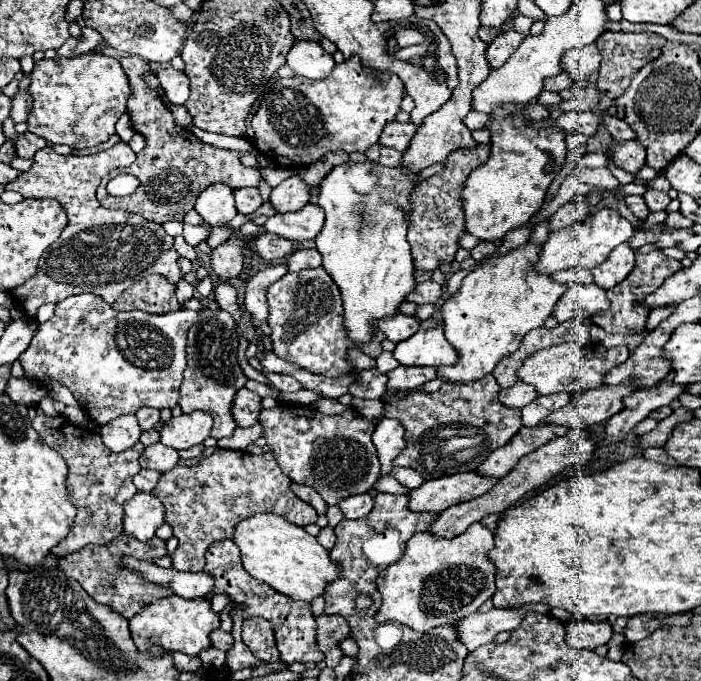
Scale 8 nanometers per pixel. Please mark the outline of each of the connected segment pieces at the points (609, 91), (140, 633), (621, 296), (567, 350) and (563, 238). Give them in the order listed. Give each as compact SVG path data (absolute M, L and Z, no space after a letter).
M606 31L598 37L596 47L602 55L602 69L598 75L598 89L604 93L608 99L618 99L626 87L630 85L632 77L650 61L658 59L662 53L662 47L666 45L666 39L662 35L650 33L650 31L640 31L640 33L626 33L626 31Z
M170 595L166 599L152 599L142 611L130 619L130 631L138 651L148 651L150 647L160 647L162 653L182 651L186 655L198 655L202 649L210 647L210 631L220 627L220 615L210 609L206 599L182 599Z
M650 251L650 253L636 253L636 265L630 271L630 275L618 283L616 287L610 289L608 297L610 297L610 307L602 313L594 313L592 315L592 323L602 327L608 333L622 333L622 335L634 335L634 333L642 333L646 329L646 319L648 319L648 311L646 307L642 307L642 299L650 293L654 293L670 275L674 275L676 271L682 269L682 263L676 259L666 257L662 251Z
M560 343L560 345L540 349L540 351L532 353L530 357L526 357L526 361L520 365L516 375L520 377L520 381L534 385L538 395L566 391L574 397L574 395L580 395L582 391L592 389L592 387L600 387L602 375L606 371L614 369L618 363L624 363L628 359L628 355L630 355L630 351L626 347L606 349L600 343L588 343L584 347L580 347L576 343Z
M600 209L586 221L580 221L570 227L564 227L562 231L550 233L548 241L542 245L538 261L534 263L534 269L536 273L544 273L544 275L552 275L562 269L594 269L606 259L606 255L616 245L624 243L632 233L634 233L634 227L628 219L624 219L618 213L606 215L606 209Z

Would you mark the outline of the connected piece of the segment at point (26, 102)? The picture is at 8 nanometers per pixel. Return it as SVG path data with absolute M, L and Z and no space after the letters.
M18 91L16 97L12 99L12 113L10 113L14 123L26 121L28 109L30 109L30 93L28 91Z

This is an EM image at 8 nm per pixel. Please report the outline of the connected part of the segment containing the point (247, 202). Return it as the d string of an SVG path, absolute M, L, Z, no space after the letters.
M256 187L236 189L236 191L234 191L234 199L236 199L236 209L238 209L238 213L254 213L254 211L264 203Z

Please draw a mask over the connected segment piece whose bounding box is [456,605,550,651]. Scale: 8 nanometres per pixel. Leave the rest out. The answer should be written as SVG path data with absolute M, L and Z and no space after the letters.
M526 605L518 611L510 609L492 609L488 613L470 613L456 623L456 635L468 651L474 651L486 643L492 643L500 631L514 631L526 611L548 613L546 605Z

